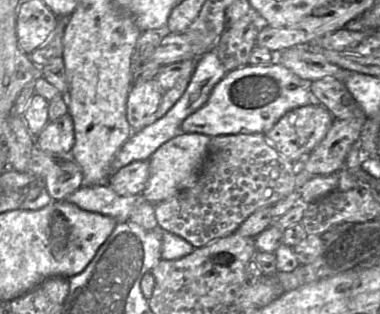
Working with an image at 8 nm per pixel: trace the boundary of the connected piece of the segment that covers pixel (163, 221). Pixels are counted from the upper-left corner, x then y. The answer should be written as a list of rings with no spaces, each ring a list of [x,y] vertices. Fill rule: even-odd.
[[[265,134],[211,138],[209,153],[196,182],[155,204],[158,229],[175,234],[196,249],[228,236],[252,213],[271,207],[295,190],[297,167],[281,156]]]

